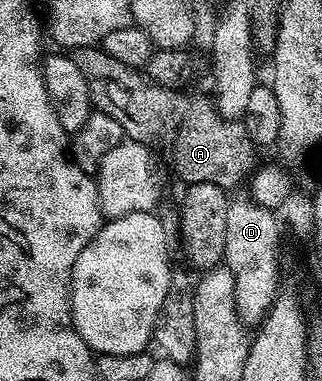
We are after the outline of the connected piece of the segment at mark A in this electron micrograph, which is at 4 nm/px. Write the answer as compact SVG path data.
M100 46L82 47L74 50L72 56L83 72L83 81L87 81L94 108L119 121L128 138L153 145L156 139L165 139L170 134L169 159L182 184L210 183L232 189L252 176L259 163L258 152L247 137L244 122L224 119L210 100L208 103L197 95L188 99L180 95L180 90L159 85L138 68L115 61Z

